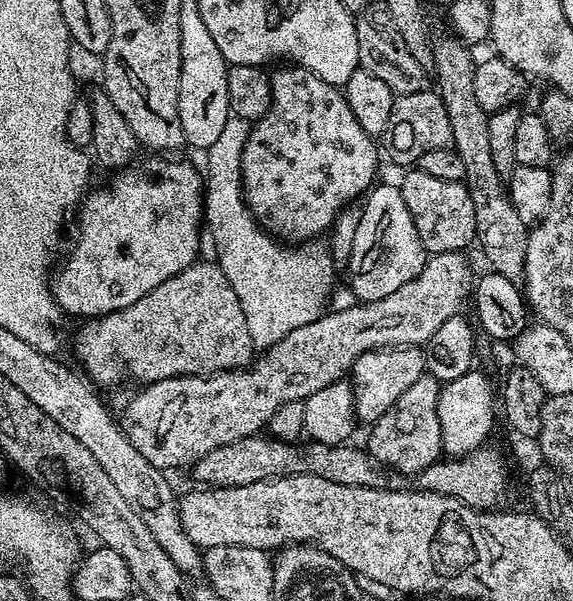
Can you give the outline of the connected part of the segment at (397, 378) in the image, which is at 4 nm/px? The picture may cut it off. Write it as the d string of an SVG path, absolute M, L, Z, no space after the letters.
M383 347L379 351L361 353L349 372L349 382L355 392L355 418L360 424L374 425L389 409L393 401L417 381L427 370L427 356L418 347Z

